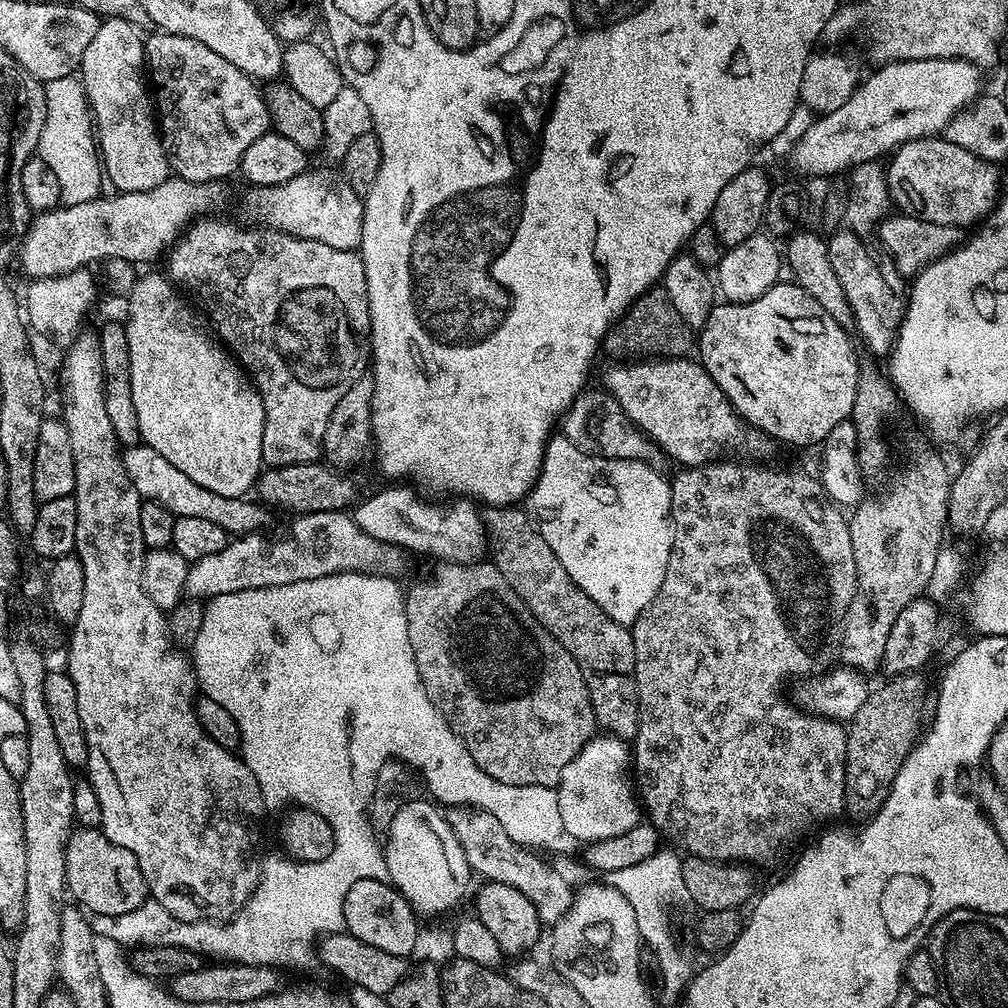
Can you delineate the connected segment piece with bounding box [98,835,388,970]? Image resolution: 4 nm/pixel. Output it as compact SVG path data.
M373 835L368 841L354 846L346 846L339 838L333 838L333 850L322 861L304 861L293 859L288 854L268 856L259 861L256 887L252 895L235 916L223 921L215 920L179 920L166 911L161 904L148 898L137 909L121 916L99 917L98 932L108 935L121 946L174 946L191 952L199 952L201 957L215 958L220 962L237 964L268 964L271 968L304 968L314 960L314 945L325 934L345 931L344 903L346 893L354 882L359 880L388 880L388 867L384 861L384 848L381 841Z

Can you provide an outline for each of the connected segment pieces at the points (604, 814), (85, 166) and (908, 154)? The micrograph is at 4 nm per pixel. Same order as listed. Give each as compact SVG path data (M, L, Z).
M593 735L570 762L570 766L562 770L562 778L555 789L562 826L565 833L576 840L591 842L614 838L641 823L642 808L630 779L630 748L617 736Z
M75 75L66 78L54 78L44 84L44 97L46 98L46 122L42 126L40 143L38 145L38 156L50 166L54 172L54 178L58 178L60 194L66 194L68 199L63 202L65 205L86 202L84 196L72 196L72 192L88 192L91 200L101 195L100 180L96 175L101 175L102 164L98 159L98 141L94 135L94 121L88 107L88 96L84 93L83 83Z
M943 138L912 140L896 149L894 155L886 164L886 179L888 194L893 205L896 204L905 216L917 216L926 222L938 222L946 226L963 229L964 224L975 225L983 221L988 213L996 207L996 201L1002 191L1000 172L991 160L975 156L973 152L962 150L954 142Z

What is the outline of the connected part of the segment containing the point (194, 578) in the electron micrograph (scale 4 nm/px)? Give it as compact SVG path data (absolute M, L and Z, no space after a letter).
M347 511L305 512L297 515L292 529L285 536L271 540L261 534L245 534L229 539L218 554L191 561L184 582L184 592L192 598L211 598L234 594L238 590L258 590L270 586L286 586L310 578L329 576L334 572L371 572L383 570L396 578L404 568L406 553L403 548L383 544L370 538L357 526Z

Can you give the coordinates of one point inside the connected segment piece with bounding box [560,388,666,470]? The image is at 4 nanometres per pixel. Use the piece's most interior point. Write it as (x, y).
(595, 423)

